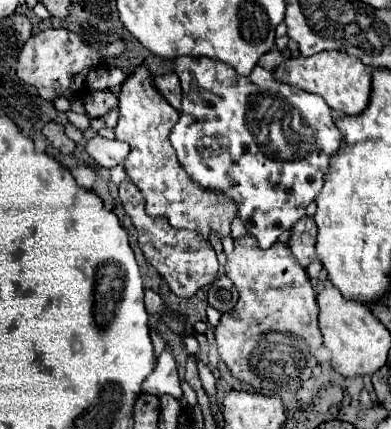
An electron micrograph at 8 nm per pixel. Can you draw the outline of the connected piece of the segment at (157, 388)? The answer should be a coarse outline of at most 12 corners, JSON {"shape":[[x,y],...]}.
{"shape":[[165,347],[155,371],[143,381],[143,393],[171,395],[181,411],[181,391],[173,349]]}

